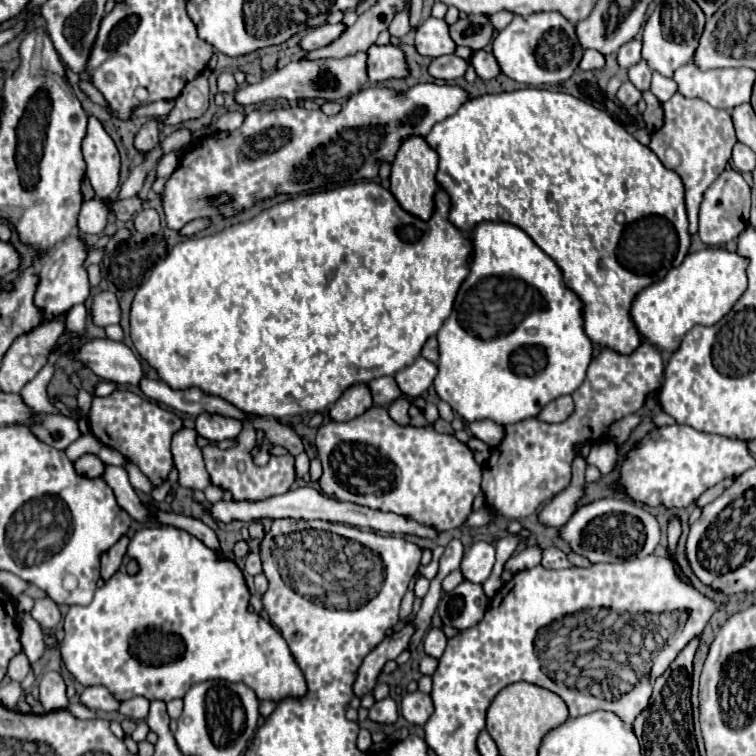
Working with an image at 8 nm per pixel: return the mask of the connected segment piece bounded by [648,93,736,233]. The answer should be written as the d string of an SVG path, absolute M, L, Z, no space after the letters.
M674 93L672 99L662 103L664 109L664 123L660 129L652 133L650 149L658 155L666 169L676 171L682 177L686 189L686 209L690 221L690 233L698 231L698 207L702 201L702 193L708 185L724 171L732 147L736 143L734 127L730 113L726 109L716 109L698 97L690 99L682 93Z

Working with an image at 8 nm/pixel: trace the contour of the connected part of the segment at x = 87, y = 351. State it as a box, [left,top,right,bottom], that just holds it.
[76,339,144,385]

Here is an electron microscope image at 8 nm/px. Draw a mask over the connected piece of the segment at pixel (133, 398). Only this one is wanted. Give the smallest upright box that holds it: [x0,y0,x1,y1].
[90,389,182,485]

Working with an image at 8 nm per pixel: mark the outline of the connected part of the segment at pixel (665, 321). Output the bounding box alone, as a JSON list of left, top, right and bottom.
[632,247,748,351]

